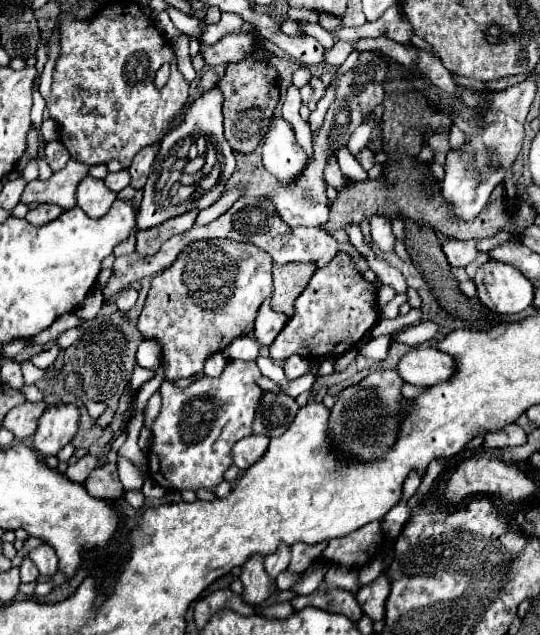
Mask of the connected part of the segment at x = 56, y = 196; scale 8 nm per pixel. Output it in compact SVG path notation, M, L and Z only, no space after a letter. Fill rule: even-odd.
M68 161L66 167L58 173L54 173L48 181L30 181L20 197L20 203L54 203L62 205L64 209L72 209L74 203L74 191L78 183L88 175L88 165L78 161Z

